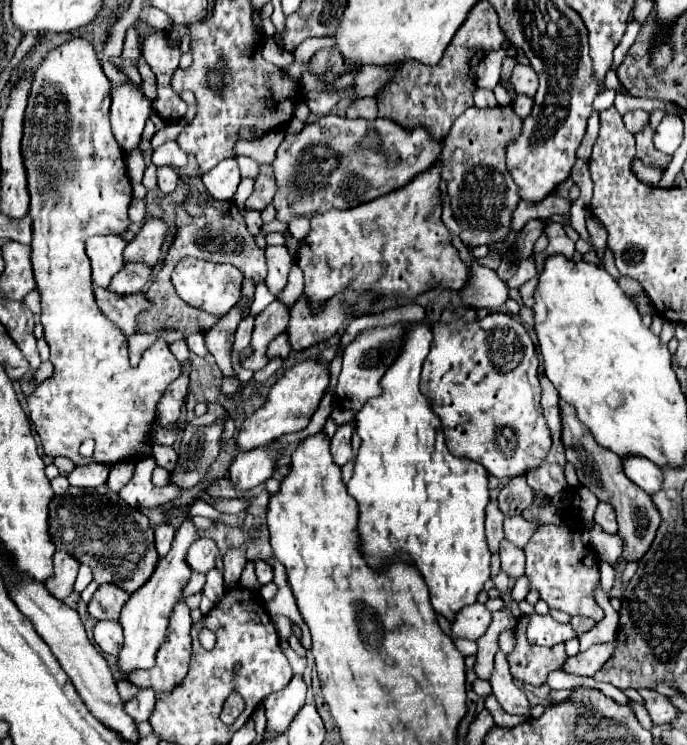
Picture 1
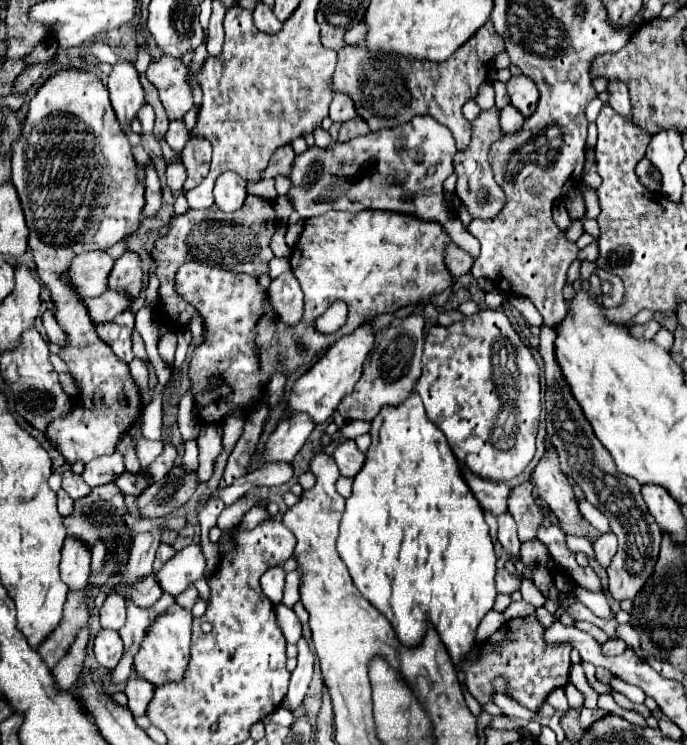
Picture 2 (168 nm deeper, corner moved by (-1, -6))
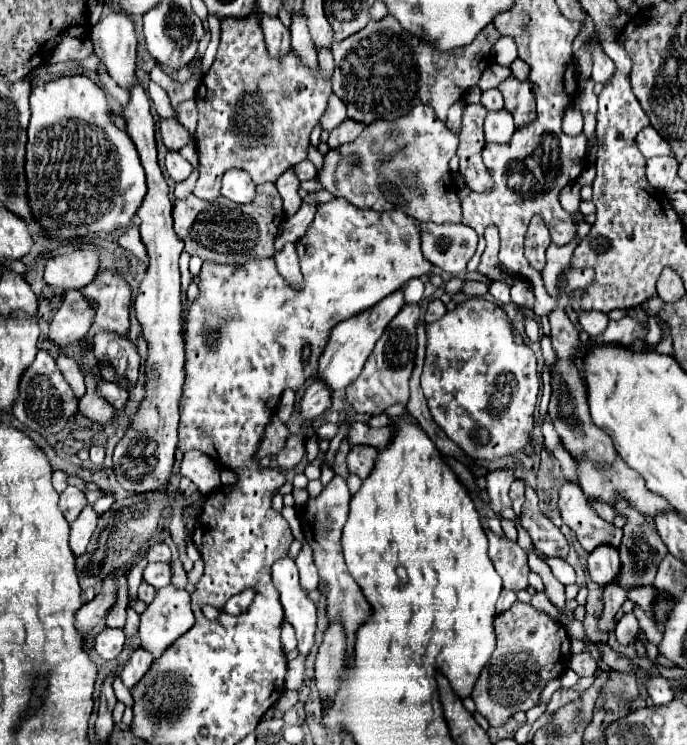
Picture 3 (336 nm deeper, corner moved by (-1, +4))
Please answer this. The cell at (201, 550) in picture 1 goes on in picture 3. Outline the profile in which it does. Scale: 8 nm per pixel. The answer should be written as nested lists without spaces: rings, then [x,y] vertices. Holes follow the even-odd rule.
[[[150,562],[146,568],[144,568],[144,574],[142,574],[144,582],[154,586],[156,590],[158,588],[164,588],[170,584],[170,564],[162,564],[162,562]]]

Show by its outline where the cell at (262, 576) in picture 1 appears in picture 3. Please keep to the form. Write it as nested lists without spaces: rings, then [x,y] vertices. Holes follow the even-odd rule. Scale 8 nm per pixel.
[[[280,558],[272,566],[272,580],[280,592],[286,620],[294,626],[298,638],[298,652],[308,656],[314,646],[316,632],[316,604],[300,586],[298,568],[292,558]]]

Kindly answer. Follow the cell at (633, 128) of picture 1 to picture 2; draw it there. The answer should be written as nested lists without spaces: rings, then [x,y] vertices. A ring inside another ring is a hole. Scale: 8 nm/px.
[[[610,80],[608,92],[610,92],[608,104],[610,104],[618,114],[630,116],[630,114],[632,114],[632,104],[630,104],[630,96],[628,96],[626,84],[622,84],[622,82],[618,82],[618,80]]]

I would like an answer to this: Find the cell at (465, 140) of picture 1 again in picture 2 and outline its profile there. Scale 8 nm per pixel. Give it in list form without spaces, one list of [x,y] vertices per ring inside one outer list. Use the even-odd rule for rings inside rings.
[[[496,106],[490,110],[482,110],[480,116],[472,120],[472,142],[468,144],[466,150],[456,152],[454,156],[454,172],[458,176],[456,196],[468,208],[472,218],[496,218],[502,212],[502,206],[506,204],[506,194],[496,184],[492,166],[488,162],[490,146],[502,138],[504,138],[504,132],[500,128],[500,110]]]

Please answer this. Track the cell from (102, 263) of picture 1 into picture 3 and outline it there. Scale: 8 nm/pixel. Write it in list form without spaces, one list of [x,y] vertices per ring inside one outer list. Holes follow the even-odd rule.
[[[76,250],[46,260],[44,280],[52,288],[80,290],[98,274],[98,256],[92,250]]]

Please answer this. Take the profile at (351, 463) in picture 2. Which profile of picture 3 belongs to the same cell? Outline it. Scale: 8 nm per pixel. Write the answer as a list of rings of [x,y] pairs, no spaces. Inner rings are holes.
[[[354,446],[348,452],[348,470],[364,480],[372,472],[374,462],[376,462],[376,456],[378,456],[378,450],[376,448],[370,448],[370,446]]]

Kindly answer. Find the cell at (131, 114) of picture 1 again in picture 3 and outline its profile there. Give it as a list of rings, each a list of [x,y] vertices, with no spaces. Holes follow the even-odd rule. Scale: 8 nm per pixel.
[[[112,10],[106,12],[90,30],[94,54],[104,62],[110,76],[122,86],[130,88],[136,78],[136,32],[128,14]]]

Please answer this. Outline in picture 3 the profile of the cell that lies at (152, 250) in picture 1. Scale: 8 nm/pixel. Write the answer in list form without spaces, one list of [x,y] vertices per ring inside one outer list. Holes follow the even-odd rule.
[[[114,272],[96,274],[96,278],[80,292],[96,308],[94,324],[88,330],[88,336],[80,340],[84,348],[92,348],[96,332],[114,332],[118,336],[128,336],[132,292],[122,276]]]

